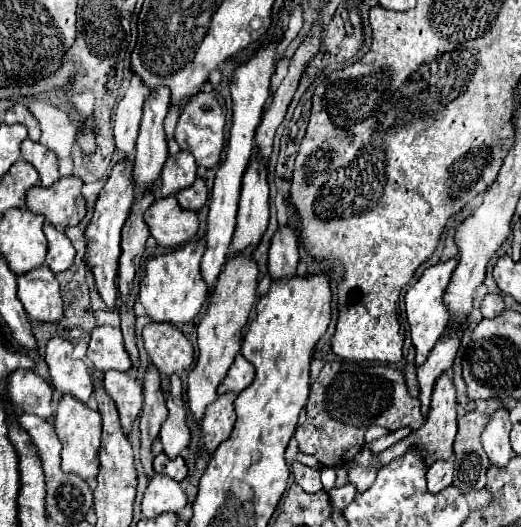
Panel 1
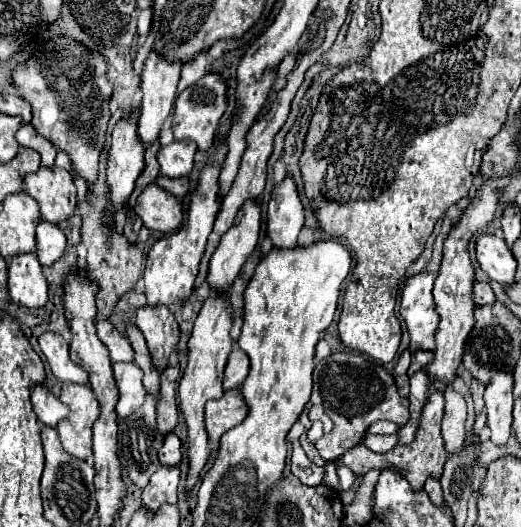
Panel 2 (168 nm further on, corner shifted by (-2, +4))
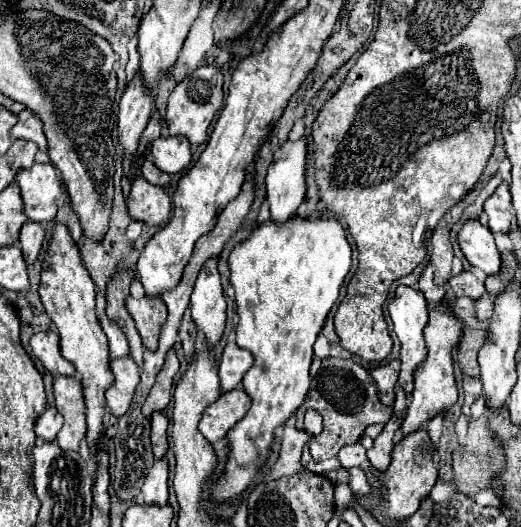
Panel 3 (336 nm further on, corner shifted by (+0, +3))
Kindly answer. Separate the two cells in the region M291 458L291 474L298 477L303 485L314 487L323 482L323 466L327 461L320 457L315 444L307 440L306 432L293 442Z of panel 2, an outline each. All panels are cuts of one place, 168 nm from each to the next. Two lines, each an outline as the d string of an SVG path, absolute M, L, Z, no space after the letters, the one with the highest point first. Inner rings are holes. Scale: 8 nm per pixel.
M306 432L303 435L301 435L298 441L301 443L301 447L303 451L306 453L306 456L310 458L311 463L314 463L315 465L318 466L324 466L324 464L327 461L320 457L315 444L312 444L307 440Z
M299 441L293 442L291 458L291 474L298 477L303 485L314 487L323 482L322 478L325 476L323 466L311 463L310 458L306 456Z

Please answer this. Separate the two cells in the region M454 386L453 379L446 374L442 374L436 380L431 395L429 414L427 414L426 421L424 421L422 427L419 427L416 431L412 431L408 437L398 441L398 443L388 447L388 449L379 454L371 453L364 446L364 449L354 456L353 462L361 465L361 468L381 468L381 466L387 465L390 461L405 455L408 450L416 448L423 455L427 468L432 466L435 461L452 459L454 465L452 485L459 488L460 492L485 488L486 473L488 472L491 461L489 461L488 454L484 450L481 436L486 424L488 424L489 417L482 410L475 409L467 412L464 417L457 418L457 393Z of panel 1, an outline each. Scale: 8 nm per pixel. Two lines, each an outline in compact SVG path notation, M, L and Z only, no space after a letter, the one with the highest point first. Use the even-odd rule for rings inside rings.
M442 374L440 378L436 380L431 395L429 414L427 414L426 421L424 421L422 427L419 427L416 431L412 431L408 437L398 441L398 443L388 447L388 449L385 449L379 454L371 453L369 449L366 449L366 446L364 446L364 449L354 456L353 462L357 465L361 465L361 468L381 468L381 466L387 465L390 461L405 455L405 453L412 448L416 448L421 452L424 463L427 464L427 468L432 466L435 461L451 460L453 458L453 443L457 432L457 393L454 386L453 379L446 374Z
M471 410L464 417L457 418L457 432L453 443L454 478L453 487L459 488L460 492L469 492L485 488L486 473L489 469L488 454L484 450L481 436L484 432L489 417L482 410Z

